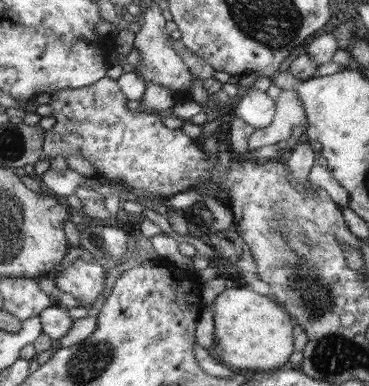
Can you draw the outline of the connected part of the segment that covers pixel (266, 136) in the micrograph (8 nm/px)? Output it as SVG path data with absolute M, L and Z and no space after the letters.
M282 90L276 101L276 119L271 126L256 129L250 140L252 155L257 148L273 146L291 136L293 128L309 126L306 107L297 90Z

